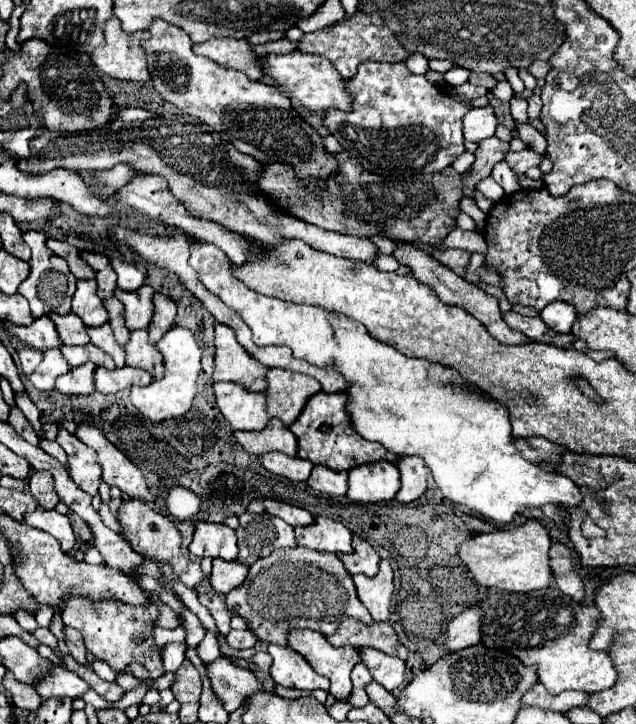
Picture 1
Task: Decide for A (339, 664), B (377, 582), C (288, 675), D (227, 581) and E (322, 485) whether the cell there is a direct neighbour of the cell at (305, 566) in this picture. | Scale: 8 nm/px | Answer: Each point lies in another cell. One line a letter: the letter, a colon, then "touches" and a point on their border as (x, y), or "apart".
A: touches (304, 629)
B: touches (360, 600)
C: touches (279, 644)
D: touches (241, 582)
E: apart

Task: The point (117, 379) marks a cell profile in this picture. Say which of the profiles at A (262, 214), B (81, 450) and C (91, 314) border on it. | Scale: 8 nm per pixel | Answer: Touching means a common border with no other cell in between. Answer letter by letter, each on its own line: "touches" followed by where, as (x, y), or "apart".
A: apart
B: apart
C: apart

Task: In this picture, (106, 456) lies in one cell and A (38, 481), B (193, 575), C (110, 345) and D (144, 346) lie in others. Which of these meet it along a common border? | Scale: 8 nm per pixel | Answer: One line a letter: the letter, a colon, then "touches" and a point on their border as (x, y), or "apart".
A: apart
B: touches (140, 500)
C: apart
D: apart

